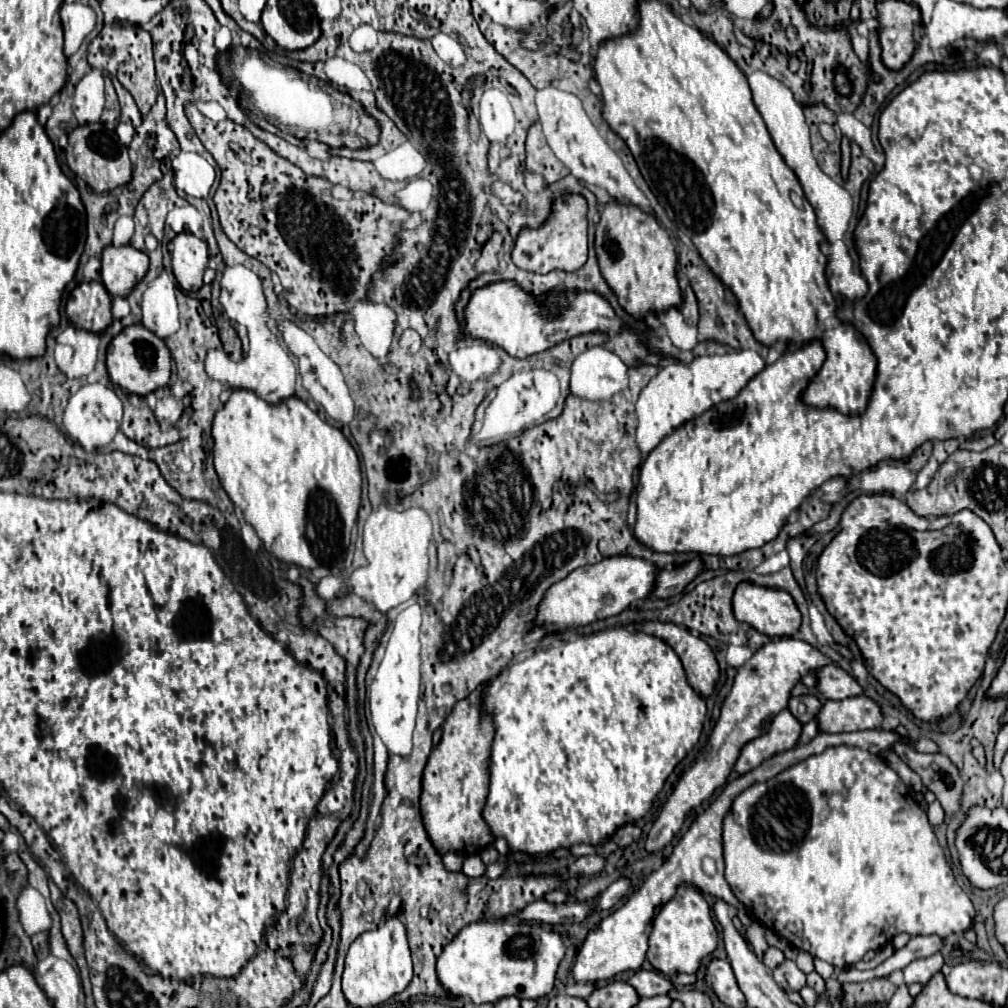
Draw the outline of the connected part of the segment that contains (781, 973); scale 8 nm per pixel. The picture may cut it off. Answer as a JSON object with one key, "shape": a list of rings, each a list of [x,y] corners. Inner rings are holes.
{"shape":[[[786,959],[782,965],[778,965],[778,969],[774,969],[774,981],[778,981],[778,985],[786,991],[798,991],[806,985],[806,975],[796,967],[794,961]]]}

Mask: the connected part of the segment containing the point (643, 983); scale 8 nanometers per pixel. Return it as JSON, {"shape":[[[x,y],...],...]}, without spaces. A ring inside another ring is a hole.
{"shape":[[[640,969],[636,971],[628,983],[638,989],[638,995],[640,997],[656,997],[656,995],[668,995],[668,991],[674,989],[674,983],[664,977],[662,973],[656,973],[656,971],[646,971],[646,969]]]}

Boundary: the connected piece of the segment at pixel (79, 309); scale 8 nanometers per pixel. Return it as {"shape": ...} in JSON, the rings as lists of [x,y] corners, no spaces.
{"shape":[[[84,281],[72,289],[66,301],[66,313],[74,325],[100,333],[112,323],[110,301],[112,297],[100,281]]]}

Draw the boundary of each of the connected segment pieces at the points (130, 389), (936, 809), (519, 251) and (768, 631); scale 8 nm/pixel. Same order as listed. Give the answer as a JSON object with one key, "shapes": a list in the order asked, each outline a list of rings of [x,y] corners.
{"shapes":[[[[136,323],[122,329],[110,341],[106,367],[112,383],[120,385],[126,393],[150,393],[150,389],[168,385],[172,359],[170,359],[170,351],[166,349],[166,343],[160,337],[156,337],[152,331],[148,331],[144,325]]],[[[934,801],[934,803],[928,807],[928,819],[930,819],[930,823],[932,823],[934,827],[940,827],[940,825],[944,823],[944,811],[942,811],[942,807],[940,807],[938,801]]],[[[568,195],[554,203],[554,211],[546,225],[538,229],[524,229],[512,251],[512,261],[526,271],[550,273],[554,269],[574,271],[586,263],[588,239],[586,239],[586,201],[580,195]]],[[[750,583],[738,585],[734,593],[734,615],[738,617],[738,621],[748,623],[752,629],[768,637],[792,637],[800,631],[802,623],[802,613],[798,611],[794,599],[786,591],[766,589]]]]}

